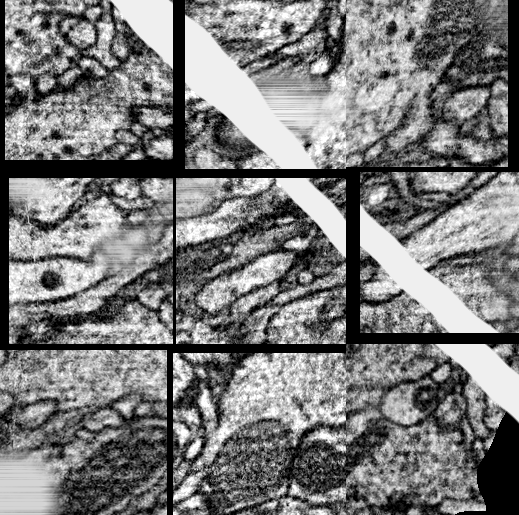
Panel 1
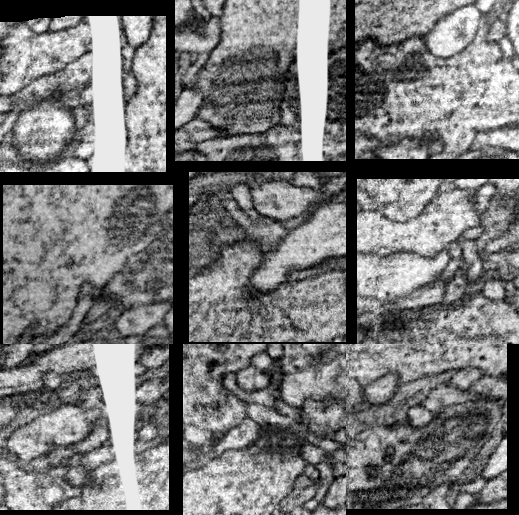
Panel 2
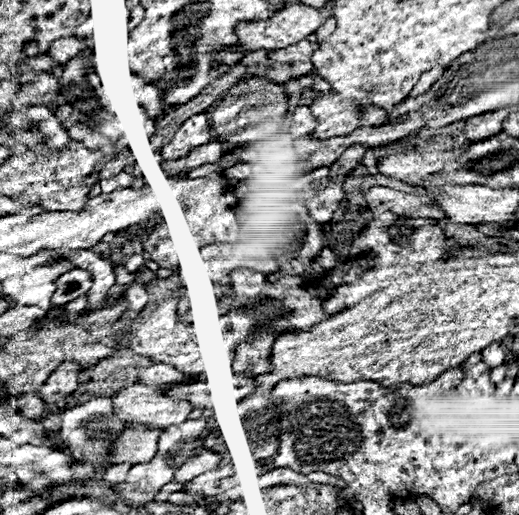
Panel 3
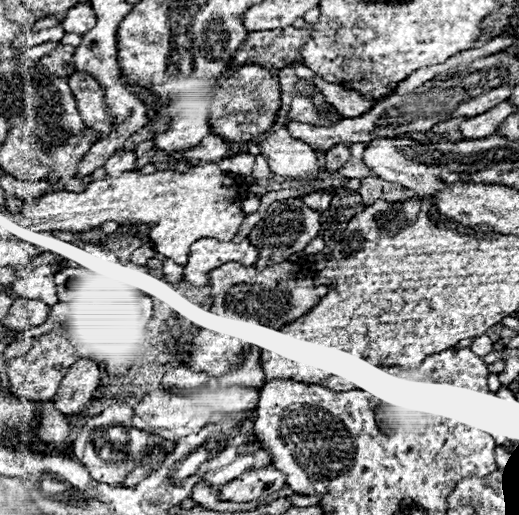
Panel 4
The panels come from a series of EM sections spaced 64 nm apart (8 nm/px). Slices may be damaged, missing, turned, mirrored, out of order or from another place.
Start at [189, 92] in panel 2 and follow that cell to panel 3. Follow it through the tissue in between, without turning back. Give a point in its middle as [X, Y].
[203, 461]

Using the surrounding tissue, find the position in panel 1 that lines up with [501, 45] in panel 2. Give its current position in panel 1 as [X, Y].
[460, 416]

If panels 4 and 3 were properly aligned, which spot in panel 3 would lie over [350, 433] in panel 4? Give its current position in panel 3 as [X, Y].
[356, 419]

